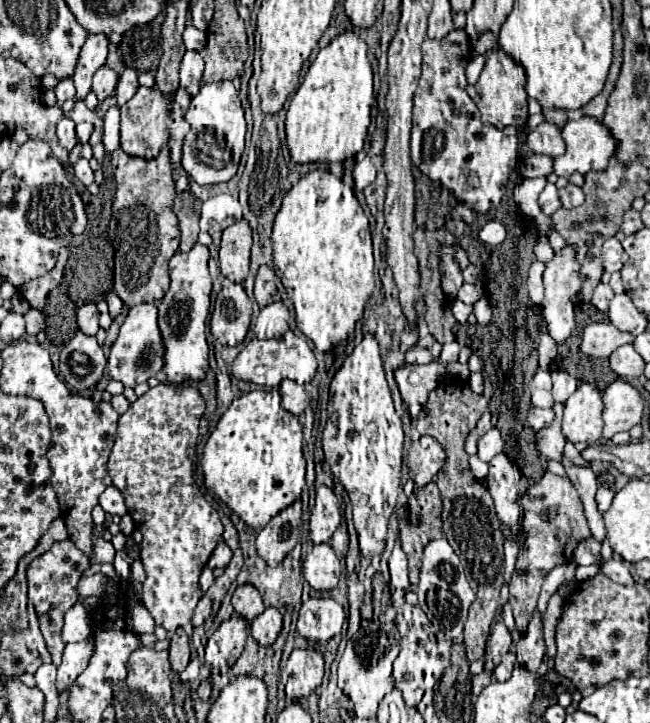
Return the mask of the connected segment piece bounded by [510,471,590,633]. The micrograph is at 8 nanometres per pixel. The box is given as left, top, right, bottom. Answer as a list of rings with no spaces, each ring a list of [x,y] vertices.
[[[546,471],[544,477],[526,491],[524,501],[526,501],[526,533],[524,533],[526,565],[515,565],[514,575],[510,579],[510,597],[516,601],[512,603],[512,609],[514,609],[516,629],[520,633],[524,633],[528,627],[532,611],[536,609],[542,581],[548,575],[548,571],[554,569],[556,565],[568,563],[566,557],[568,545],[572,551],[582,539],[590,537],[590,529],[582,513],[582,503],[578,501],[578,493],[568,477],[558,477]]]

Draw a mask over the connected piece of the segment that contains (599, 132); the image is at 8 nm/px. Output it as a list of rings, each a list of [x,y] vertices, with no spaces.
[[[588,115],[580,117],[578,121],[568,121],[562,127],[562,137],[566,143],[566,153],[554,159],[554,173],[558,177],[570,177],[576,171],[580,175],[586,175],[590,171],[604,171],[618,147],[618,139],[608,131],[608,127],[600,123],[596,117],[588,117]]]

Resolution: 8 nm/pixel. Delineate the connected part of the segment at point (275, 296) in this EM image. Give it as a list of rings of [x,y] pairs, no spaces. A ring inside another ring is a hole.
[[[260,265],[258,273],[256,273],[256,281],[254,281],[254,297],[260,305],[260,309],[274,303],[274,301],[280,301],[280,293],[278,293],[276,283],[278,283],[278,277],[276,277],[274,269],[268,265]]]

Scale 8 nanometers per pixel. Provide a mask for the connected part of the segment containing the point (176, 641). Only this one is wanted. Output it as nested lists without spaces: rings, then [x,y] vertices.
[[[178,627],[170,637],[170,665],[174,671],[182,673],[190,661],[190,649],[188,649],[188,635],[184,633],[182,627]]]

